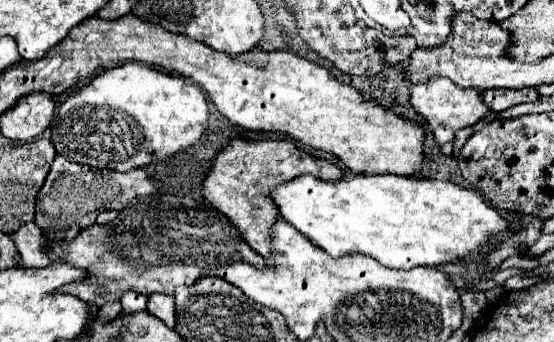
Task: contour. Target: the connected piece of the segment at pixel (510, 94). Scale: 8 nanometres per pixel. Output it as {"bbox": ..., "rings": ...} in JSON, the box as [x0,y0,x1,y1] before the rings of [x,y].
{"bbox":[482,88,538,112],"rings":[[[536,88],[530,90],[484,90],[482,98],[490,106],[492,112],[504,112],[510,106],[522,104],[522,102],[536,102],[538,100]]]}

